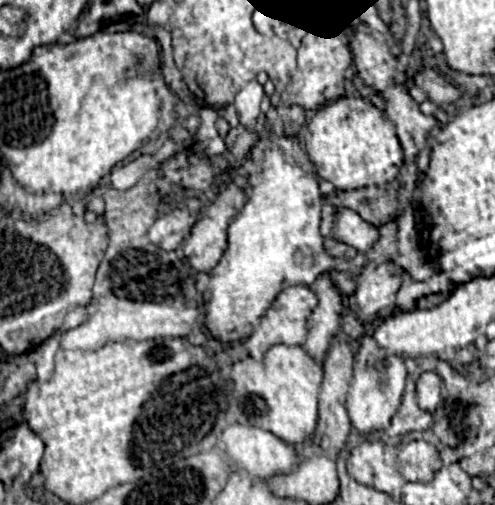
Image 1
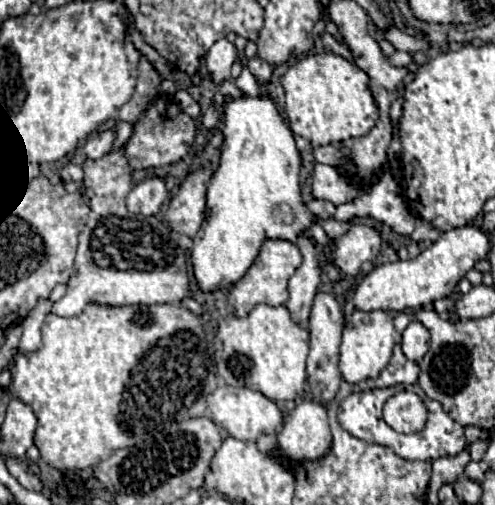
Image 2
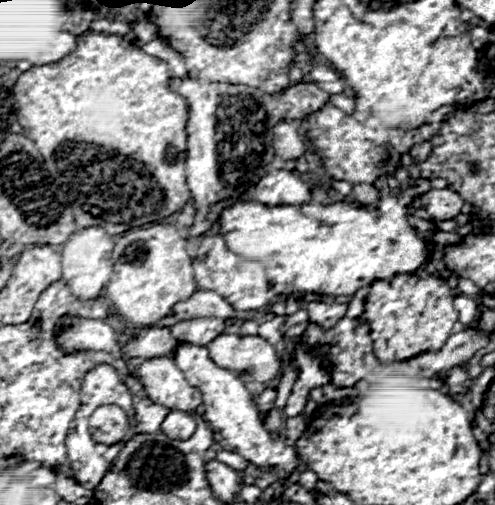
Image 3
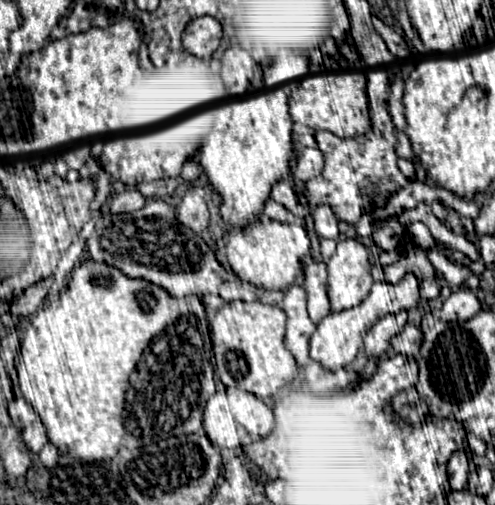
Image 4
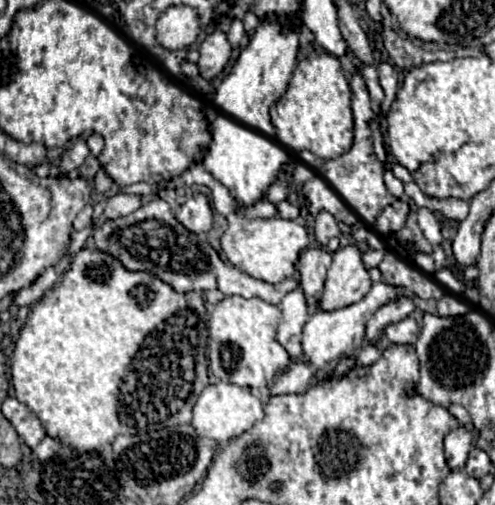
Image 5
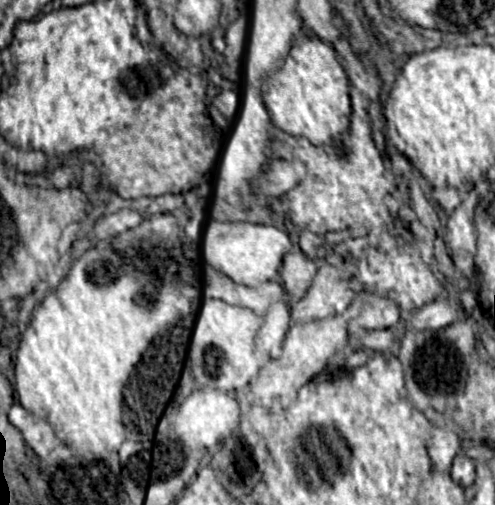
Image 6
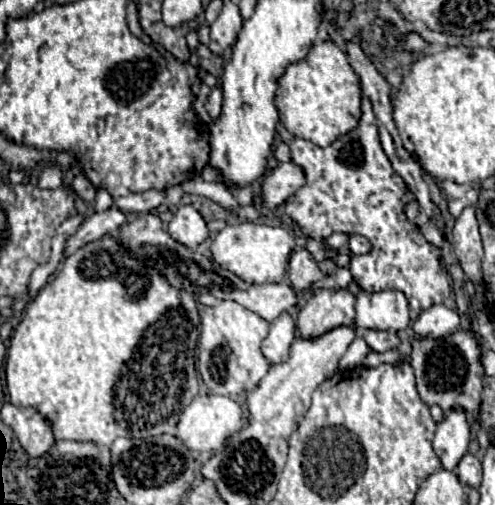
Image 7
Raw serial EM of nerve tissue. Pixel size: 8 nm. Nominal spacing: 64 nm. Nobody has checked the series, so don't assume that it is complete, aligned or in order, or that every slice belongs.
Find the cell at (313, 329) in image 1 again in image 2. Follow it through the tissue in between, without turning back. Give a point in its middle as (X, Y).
(303, 286)

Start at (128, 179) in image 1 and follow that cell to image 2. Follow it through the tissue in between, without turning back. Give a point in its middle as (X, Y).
(97, 147)

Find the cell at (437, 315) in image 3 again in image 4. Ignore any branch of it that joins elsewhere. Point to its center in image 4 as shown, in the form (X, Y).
(331, 99)

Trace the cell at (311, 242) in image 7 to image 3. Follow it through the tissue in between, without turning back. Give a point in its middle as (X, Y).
(293, 327)

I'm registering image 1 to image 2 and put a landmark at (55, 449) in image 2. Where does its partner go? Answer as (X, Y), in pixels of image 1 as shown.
(62, 477)

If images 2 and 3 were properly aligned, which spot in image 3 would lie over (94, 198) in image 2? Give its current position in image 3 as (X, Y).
(283, 94)

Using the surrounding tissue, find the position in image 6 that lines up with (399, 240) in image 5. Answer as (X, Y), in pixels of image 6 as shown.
(399, 227)

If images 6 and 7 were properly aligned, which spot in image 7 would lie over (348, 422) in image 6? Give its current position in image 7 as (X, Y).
(360, 425)

